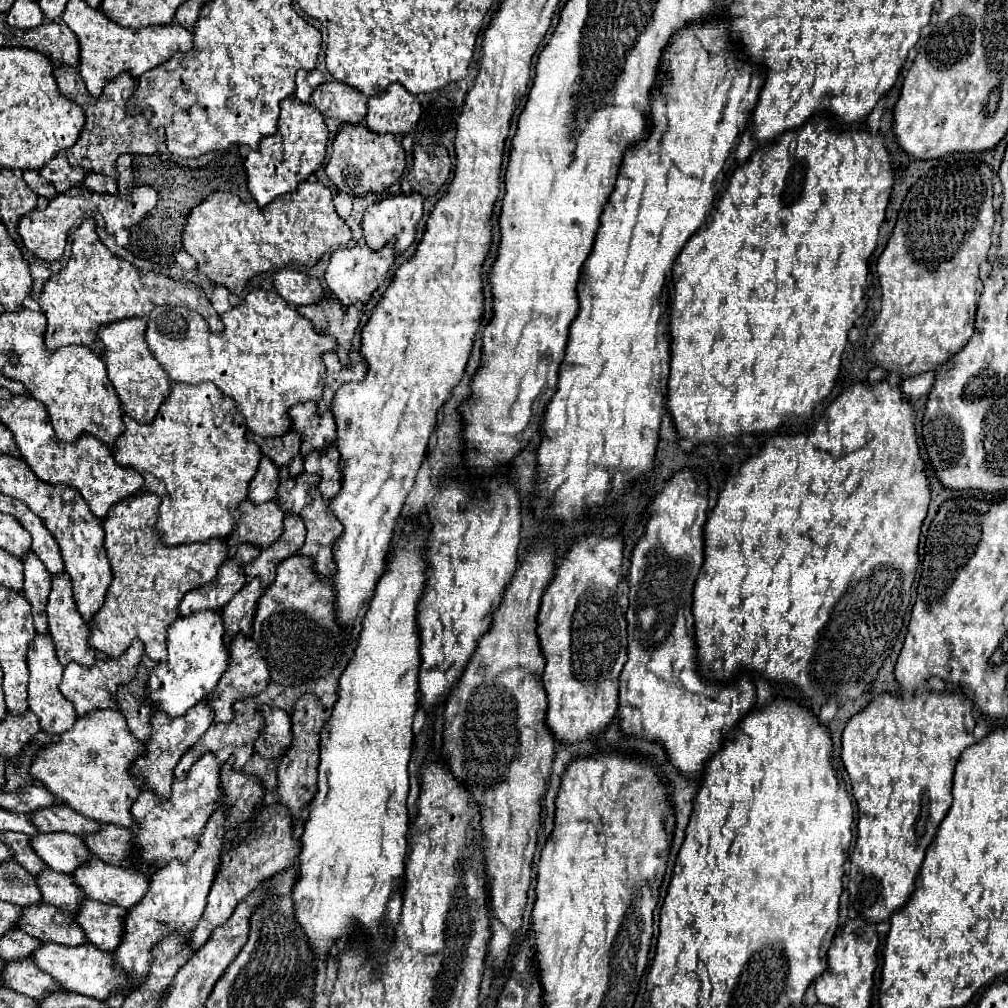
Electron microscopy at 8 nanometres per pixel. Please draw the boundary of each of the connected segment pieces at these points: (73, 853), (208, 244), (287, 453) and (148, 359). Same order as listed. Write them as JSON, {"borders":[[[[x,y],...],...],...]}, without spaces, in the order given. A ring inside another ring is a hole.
{"borders":[[[[42,833],[42,835],[36,835],[36,839],[30,839],[30,847],[50,869],[66,875],[90,859],[88,847],[76,835]]],[[[302,181],[294,193],[288,193],[268,207],[258,207],[254,201],[242,201],[230,191],[210,193],[200,205],[196,205],[184,225],[182,245],[196,259],[196,269],[210,281],[224,285],[230,293],[240,295],[244,283],[268,269],[280,269],[288,263],[300,263],[312,267],[324,253],[346,247],[352,241],[348,225],[340,219],[332,203],[332,191],[320,181]]],[[[286,433],[282,437],[270,437],[270,439],[262,439],[262,437],[252,437],[262,453],[266,457],[272,459],[272,463],[276,463],[276,467],[286,467],[290,465],[296,457],[300,457],[300,437],[296,433]]],[[[132,317],[100,327],[98,337],[104,345],[102,361],[106,363],[108,379],[116,389],[120,403],[124,405],[124,413],[136,419],[138,423],[152,423],[160,403],[170,393],[170,379],[166,371],[160,367],[160,363],[152,357],[144,341],[144,331],[146,331],[146,319]]]]}

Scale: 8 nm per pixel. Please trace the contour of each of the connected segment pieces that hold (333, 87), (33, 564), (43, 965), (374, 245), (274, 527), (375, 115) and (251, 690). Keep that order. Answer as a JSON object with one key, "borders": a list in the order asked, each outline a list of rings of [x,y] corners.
{"borders":[[[[328,81],[316,87],[312,103],[324,117],[334,117],[344,123],[360,123],[366,115],[366,95],[340,81]]],[[[30,549],[28,555],[24,555],[22,563],[24,563],[24,589],[22,589],[22,595],[32,605],[36,631],[46,633],[48,631],[46,603],[48,603],[48,595],[50,595],[52,577],[46,571],[46,567],[40,563],[40,559],[34,555],[32,549]]],[[[48,941],[48,943],[42,943],[40,947],[34,949],[32,959],[40,967],[40,971],[46,971],[60,987],[64,987],[66,991],[76,991],[80,995],[106,999],[116,987],[124,985],[124,975],[114,967],[112,953],[100,951],[92,943],[68,947],[68,945]]],[[[412,191],[408,195],[398,193],[398,195],[392,195],[392,197],[370,203],[366,207],[366,213],[364,213],[364,219],[362,219],[364,241],[370,245],[370,249],[380,249],[386,243],[390,243],[390,239],[396,239],[394,241],[396,253],[406,251],[408,245],[414,241],[416,225],[422,219],[422,203],[424,203],[424,197],[420,193],[416,193],[416,191]]],[[[244,501],[240,503],[238,511],[240,511],[240,519],[236,523],[236,531],[228,539],[228,547],[232,551],[240,543],[250,543],[258,549],[264,549],[270,547],[282,535],[284,511],[278,507],[276,501],[266,501],[260,505]]],[[[392,83],[386,87],[382,95],[368,97],[366,125],[370,131],[378,135],[404,135],[416,127],[420,113],[422,109],[416,95],[404,91],[400,83]]],[[[244,635],[234,637],[234,641],[230,645],[230,659],[228,661],[230,661],[228,671],[224,671],[224,675],[220,677],[220,683],[216,685],[216,691],[206,699],[208,707],[214,713],[212,723],[228,723],[228,721],[232,721],[232,715],[234,715],[232,705],[236,701],[244,699],[244,697],[252,697],[256,693],[264,691],[266,685],[268,685],[268,679],[270,679],[268,667],[264,663],[264,659],[260,657],[256,643],[252,639],[248,639],[248,637],[244,637]]]]}

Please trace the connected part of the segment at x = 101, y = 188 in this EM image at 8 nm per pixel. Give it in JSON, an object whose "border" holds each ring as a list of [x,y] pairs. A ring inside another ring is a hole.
{"border":[[[88,173],[84,179],[84,187],[96,193],[112,193],[118,195],[116,189],[116,179],[114,177],[104,177],[104,175],[96,175],[96,173]]]}

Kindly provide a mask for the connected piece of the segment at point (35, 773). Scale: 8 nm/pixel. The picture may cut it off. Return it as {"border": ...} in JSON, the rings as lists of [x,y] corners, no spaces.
{"border":[[[96,709],[76,719],[58,743],[38,749],[30,765],[30,775],[48,791],[84,817],[100,823],[132,827],[130,805],[140,793],[140,783],[128,775],[132,761],[144,751],[144,743],[132,737],[124,715],[116,709]]]}

